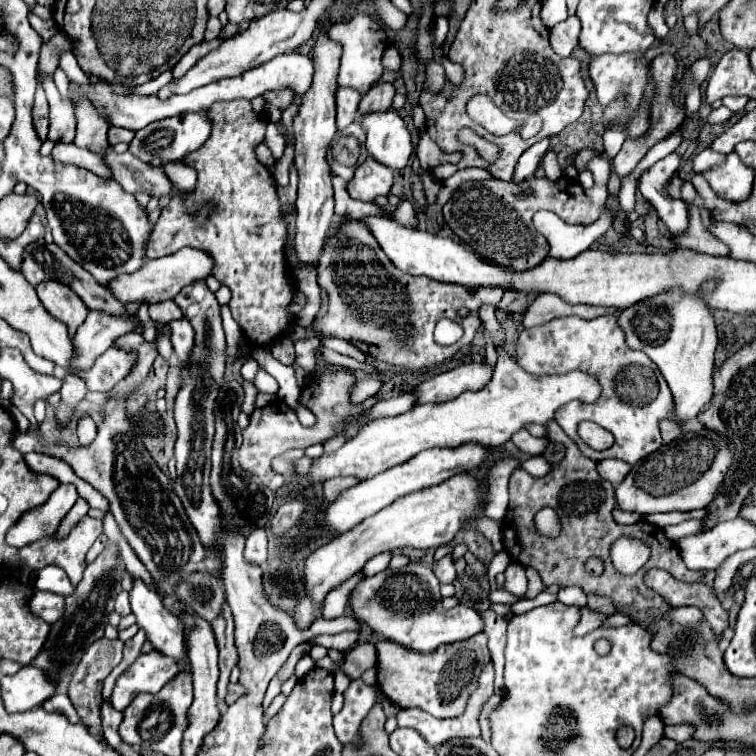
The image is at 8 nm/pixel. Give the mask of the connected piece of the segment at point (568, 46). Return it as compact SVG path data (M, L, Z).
M569 16L565 22L553 26L549 30L549 38L551 38L551 48L555 50L555 54L563 58L571 56L579 40L579 30L581 30L581 22L577 16Z

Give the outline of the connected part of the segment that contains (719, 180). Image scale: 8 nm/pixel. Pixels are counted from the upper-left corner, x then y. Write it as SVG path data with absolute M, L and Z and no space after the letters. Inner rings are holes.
M735 152L725 156L725 162L721 166L713 166L703 172L715 194L729 202L743 202L751 194L753 184L753 170L743 166L739 156Z

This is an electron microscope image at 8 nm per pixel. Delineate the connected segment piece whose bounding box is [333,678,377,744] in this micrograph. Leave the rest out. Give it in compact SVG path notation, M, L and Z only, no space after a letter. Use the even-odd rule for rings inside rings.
M361 678L353 680L351 686L345 690L345 704L339 714L333 716L333 728L337 738L343 744L357 744L359 742L359 726L367 712L375 706L377 702L377 692L375 686L365 684Z

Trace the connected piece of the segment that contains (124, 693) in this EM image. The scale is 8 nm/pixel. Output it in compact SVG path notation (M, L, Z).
M161 652L141 654L115 682L113 688L113 706L115 710L127 708L127 704L139 692L157 694L179 670L175 658L167 658Z

